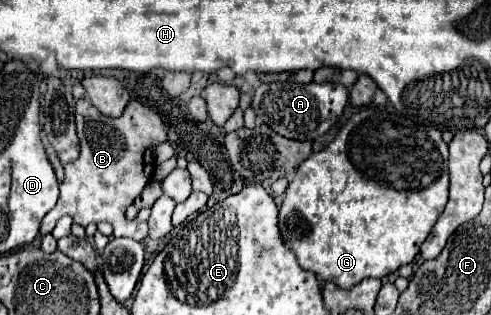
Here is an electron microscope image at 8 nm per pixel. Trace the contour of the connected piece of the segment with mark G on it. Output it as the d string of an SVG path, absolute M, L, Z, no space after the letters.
M372 108L360 110L356 112L336 134L336 138L320 152L308 156L296 170L294 180L290 182L290 186L286 188L284 194L284 202L280 206L280 232L284 242L294 250L298 262L302 268L308 268L310 272L314 272L320 280L324 282L334 282L340 288L352 288L356 286L360 280L364 278L384 278L390 272L396 272L400 266L410 264L416 254L420 252L422 242L428 238L432 226L436 224L440 212L444 212L444 206L448 202L448 144L442 140L442 132L438 128L430 128L430 126L420 126L414 124L406 118L398 118L398 116L388 116L384 112L376 112Z

